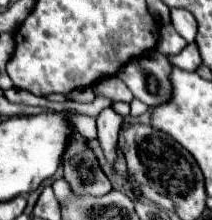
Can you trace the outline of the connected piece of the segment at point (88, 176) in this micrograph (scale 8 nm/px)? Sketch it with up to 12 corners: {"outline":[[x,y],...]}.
{"outline":[[73,127],[61,157],[73,195],[113,187],[89,141]]}

